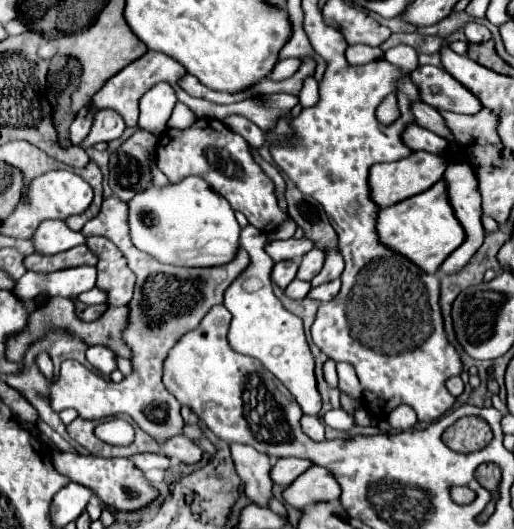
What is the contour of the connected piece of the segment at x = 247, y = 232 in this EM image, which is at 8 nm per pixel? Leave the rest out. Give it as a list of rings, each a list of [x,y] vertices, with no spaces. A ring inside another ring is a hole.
[[[246,225],[240,235],[240,245],[248,251],[252,263],[238,277],[224,295],[224,307],[232,313],[232,323],[228,331],[228,343],[236,353],[258,359],[276,379],[292,393],[292,397],[302,407],[304,415],[318,415],[322,409],[322,397],[316,387],[314,377],[314,357],[308,349],[302,319],[290,313],[272,291],[270,271],[274,261],[264,251],[266,235],[252,225]]]

